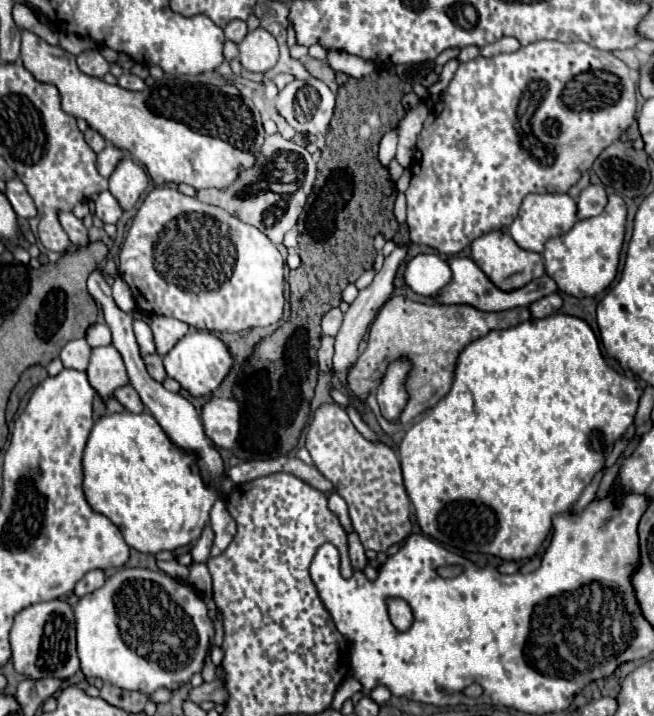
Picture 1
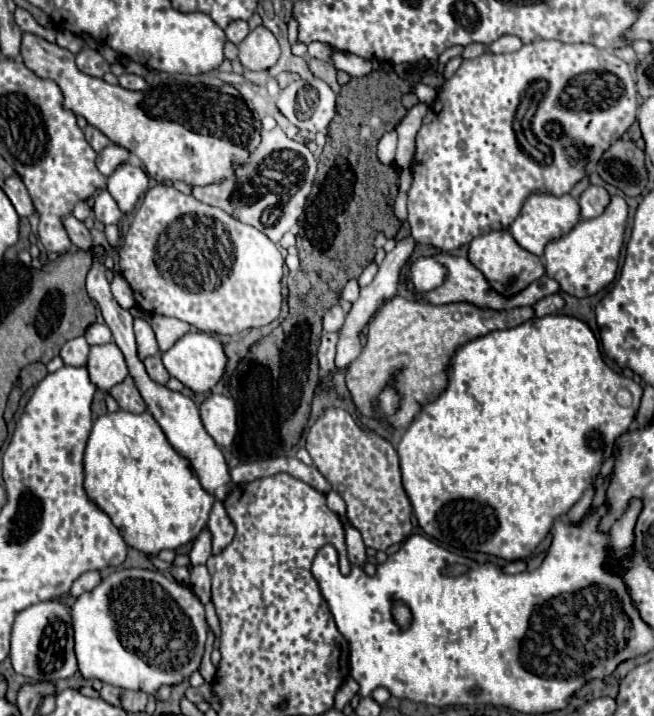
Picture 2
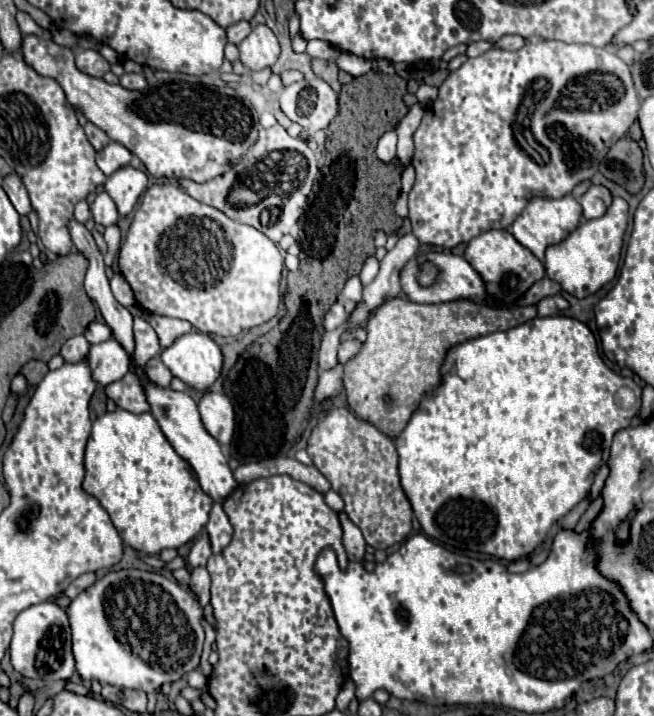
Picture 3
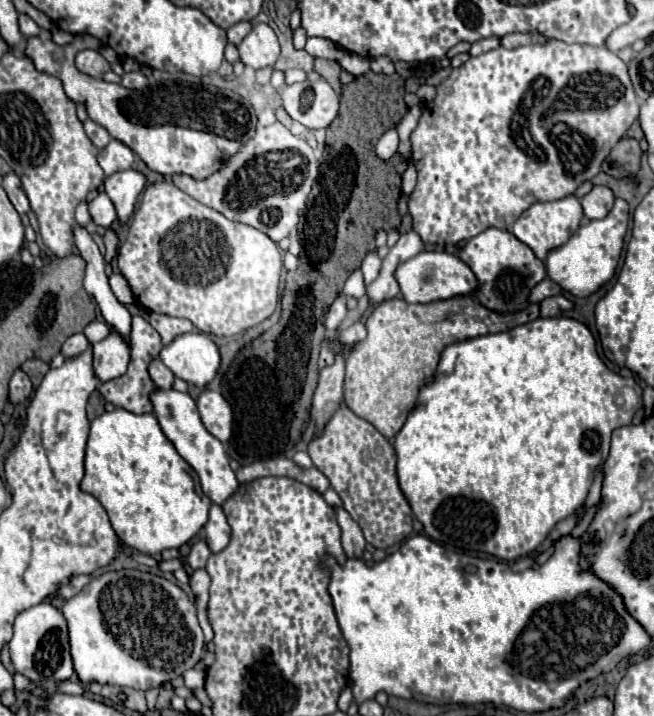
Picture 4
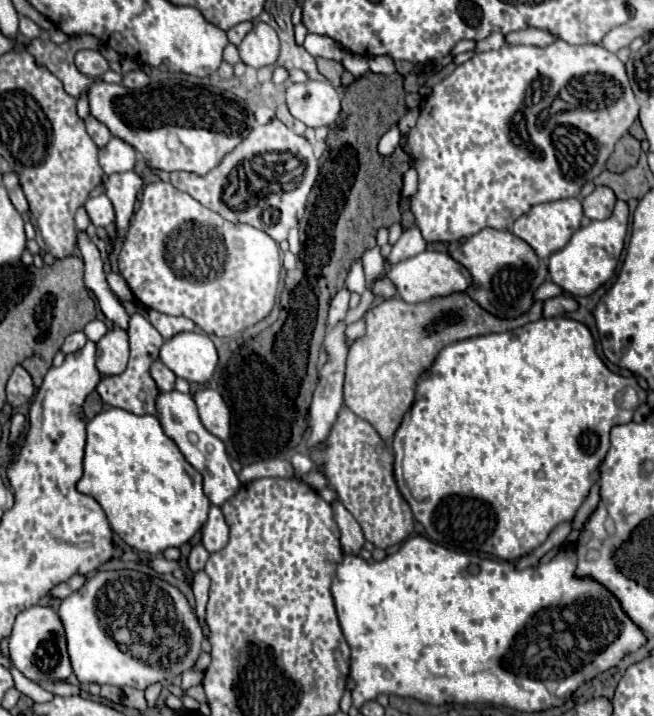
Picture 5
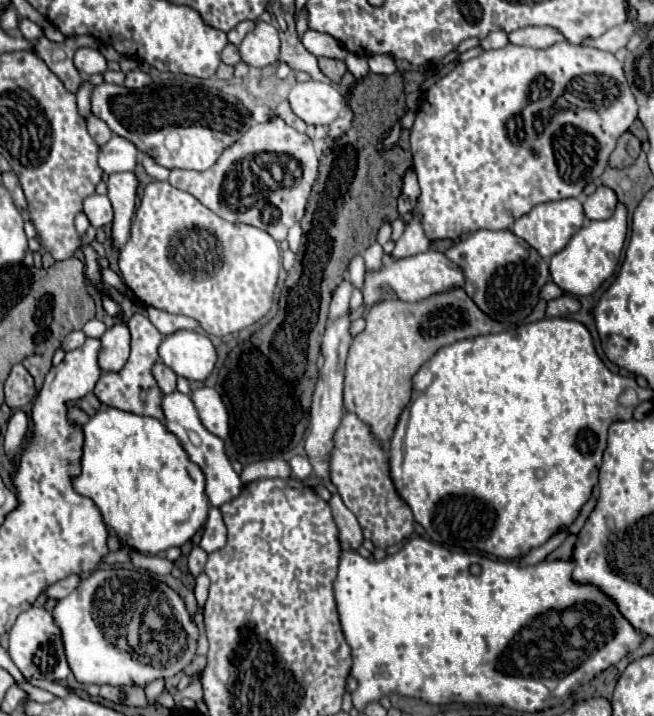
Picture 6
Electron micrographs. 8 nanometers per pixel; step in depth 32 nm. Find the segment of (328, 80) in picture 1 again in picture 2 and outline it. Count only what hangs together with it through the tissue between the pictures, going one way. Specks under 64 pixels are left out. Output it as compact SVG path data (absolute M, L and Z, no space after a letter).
M308 58L308 64L310 64L310 70L316 78L324 80L334 92L340 90L340 84L336 82L336 68L332 62L324 62L324 60L316 60L316 58Z

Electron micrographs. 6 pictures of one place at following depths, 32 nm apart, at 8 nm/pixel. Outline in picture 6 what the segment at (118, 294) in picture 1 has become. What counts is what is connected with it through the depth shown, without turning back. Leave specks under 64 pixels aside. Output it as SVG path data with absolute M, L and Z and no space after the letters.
M100 268L100 274L102 274L102 280L104 280L106 285L114 287L121 294L125 295L127 287L117 273L110 268Z

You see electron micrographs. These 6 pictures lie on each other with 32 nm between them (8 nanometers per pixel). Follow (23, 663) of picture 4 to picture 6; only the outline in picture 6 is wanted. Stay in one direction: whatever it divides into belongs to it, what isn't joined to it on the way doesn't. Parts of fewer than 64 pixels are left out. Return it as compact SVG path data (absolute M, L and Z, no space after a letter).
M30 608L18 616L10 630L10 658L24 678L42 678L50 682L60 682L70 674L66 662L60 628L54 624L54 618L44 608Z

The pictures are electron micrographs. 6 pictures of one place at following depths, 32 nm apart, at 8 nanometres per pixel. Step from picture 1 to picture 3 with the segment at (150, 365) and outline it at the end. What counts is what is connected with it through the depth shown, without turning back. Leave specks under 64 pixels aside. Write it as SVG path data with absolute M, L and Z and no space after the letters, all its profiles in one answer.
M158 356L148 362L146 374L148 374L148 378L150 378L156 386L162 386L162 388L168 388L170 382L172 382L172 378L174 378L172 372L168 372L168 368L162 364L162 360L160 360Z

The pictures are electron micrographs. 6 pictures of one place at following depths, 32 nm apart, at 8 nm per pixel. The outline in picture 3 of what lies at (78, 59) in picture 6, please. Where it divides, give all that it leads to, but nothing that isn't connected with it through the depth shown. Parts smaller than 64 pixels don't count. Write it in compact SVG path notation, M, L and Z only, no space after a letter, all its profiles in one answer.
M80 50L76 54L76 66L80 72L94 78L102 78L110 70L110 64L96 50Z

